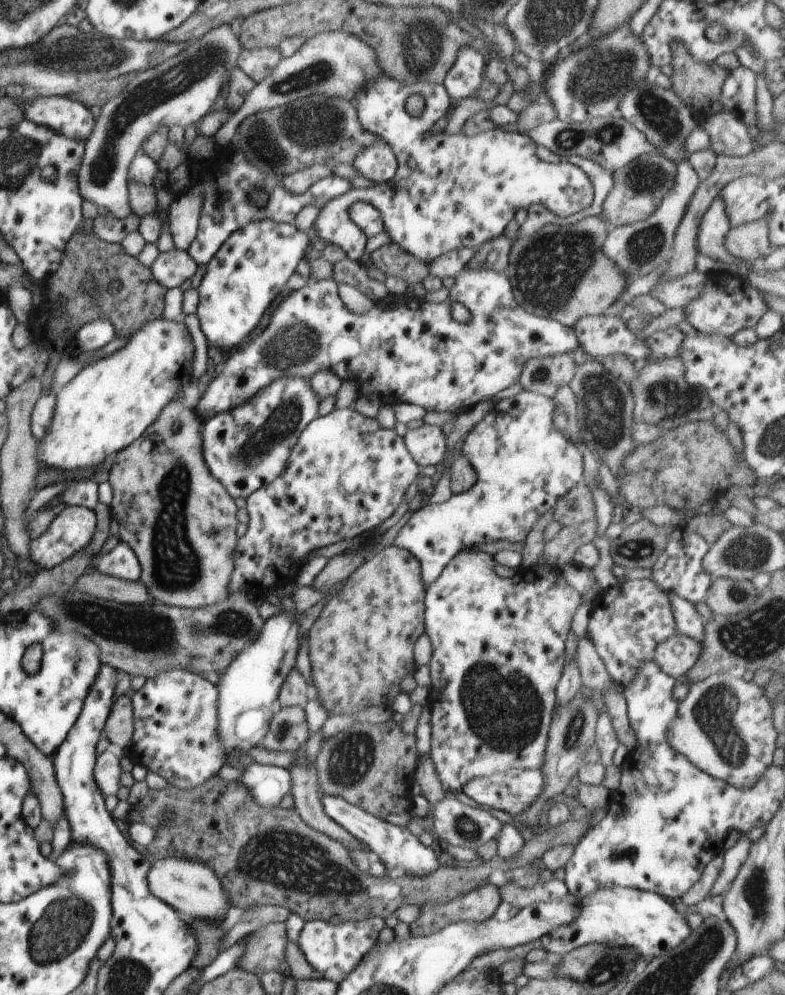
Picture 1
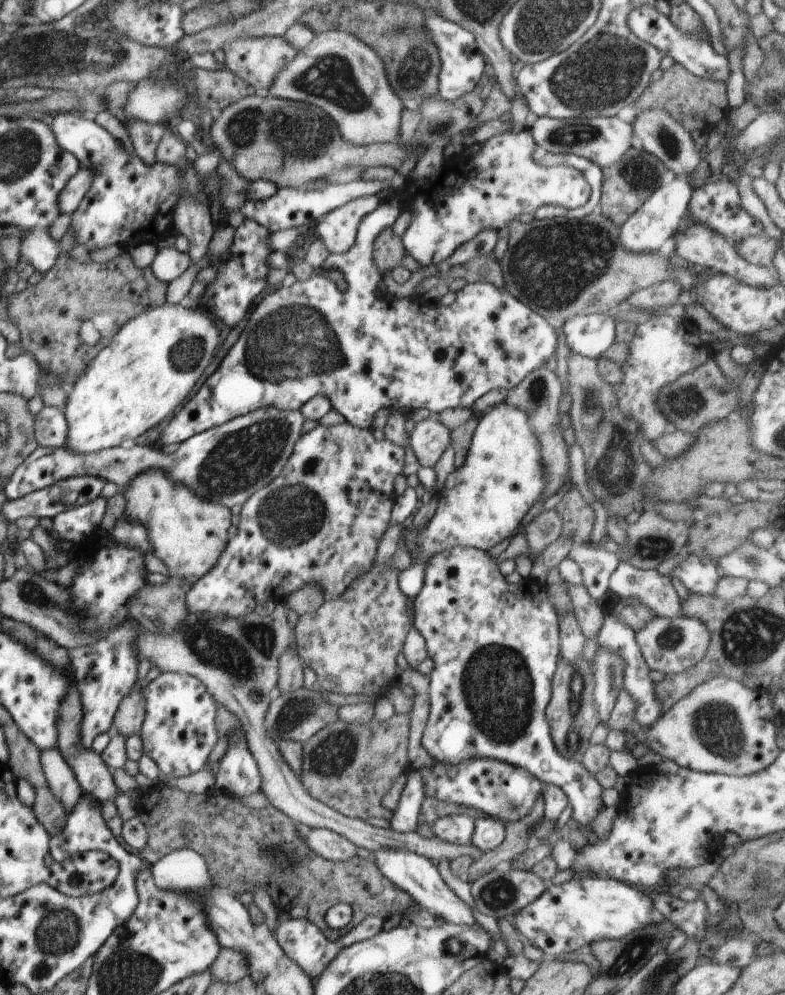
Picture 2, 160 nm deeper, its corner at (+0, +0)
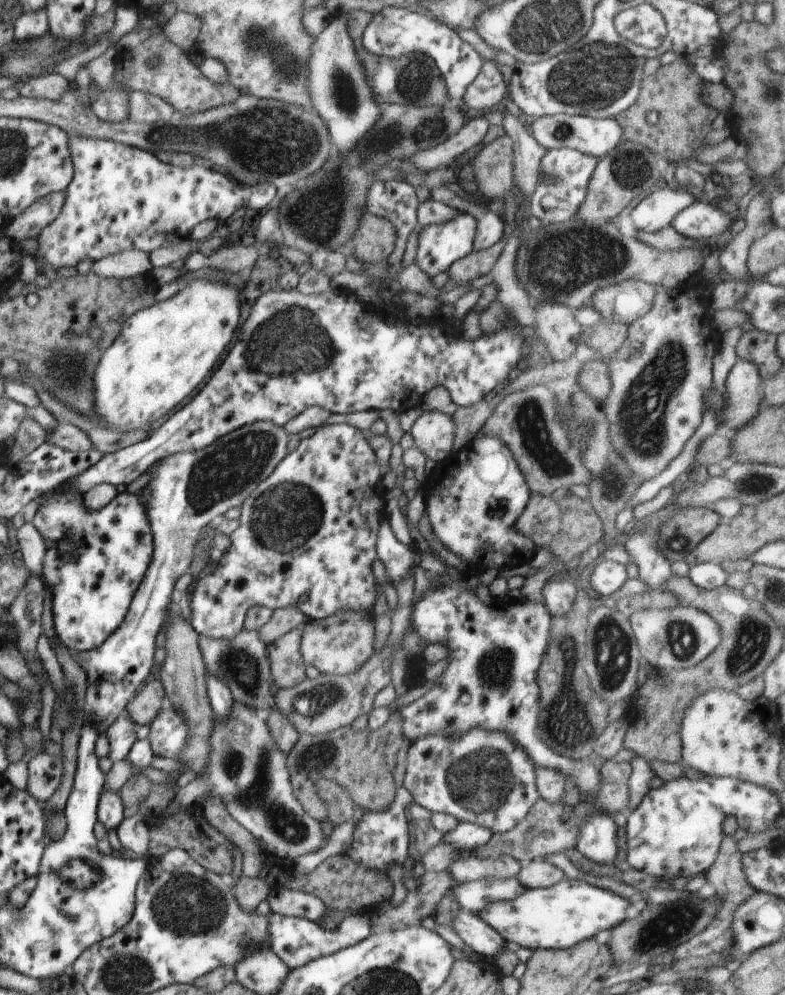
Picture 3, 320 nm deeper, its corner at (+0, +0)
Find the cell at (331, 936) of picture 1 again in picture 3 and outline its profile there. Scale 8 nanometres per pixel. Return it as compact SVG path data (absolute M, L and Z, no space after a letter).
M270 913L269 944L270 948L282 959L289 969L304 966L313 960L327 957L346 947L354 946L371 934L370 917L352 915L346 917L335 929L328 930L320 923L298 917L287 917L278 913Z

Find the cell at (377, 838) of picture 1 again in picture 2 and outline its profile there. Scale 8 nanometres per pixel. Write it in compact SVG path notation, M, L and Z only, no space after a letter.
M382 849L372 852L375 856L375 863L380 872L394 886L401 888L406 894L409 894L413 900L421 907L431 912L436 918L442 919L446 924L468 925L477 924L474 920L474 914L470 906L462 901L449 887L444 883L442 876L438 873L437 864L433 863L425 856L411 853L410 851L397 851L394 849Z

